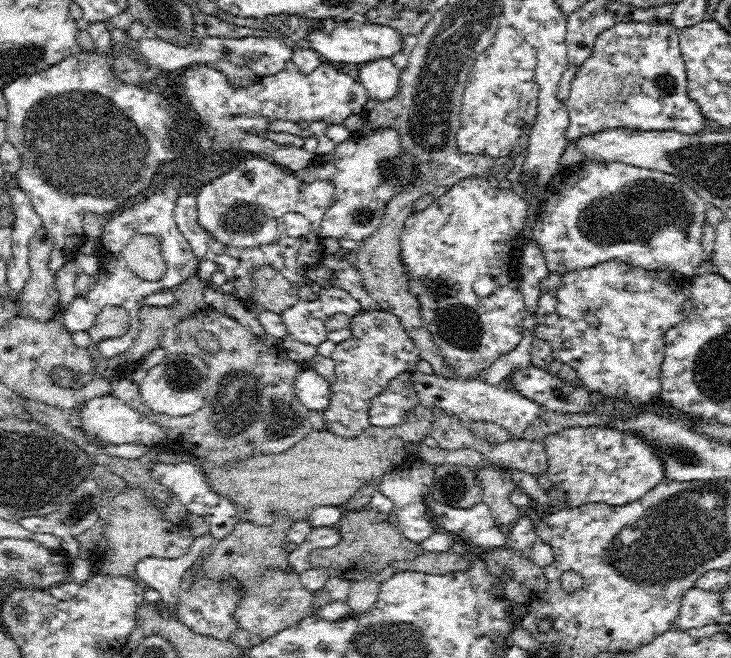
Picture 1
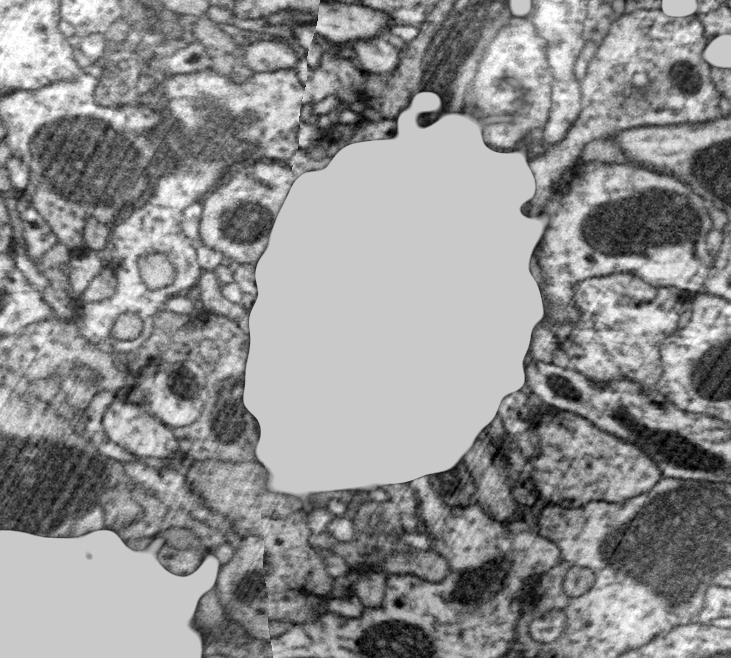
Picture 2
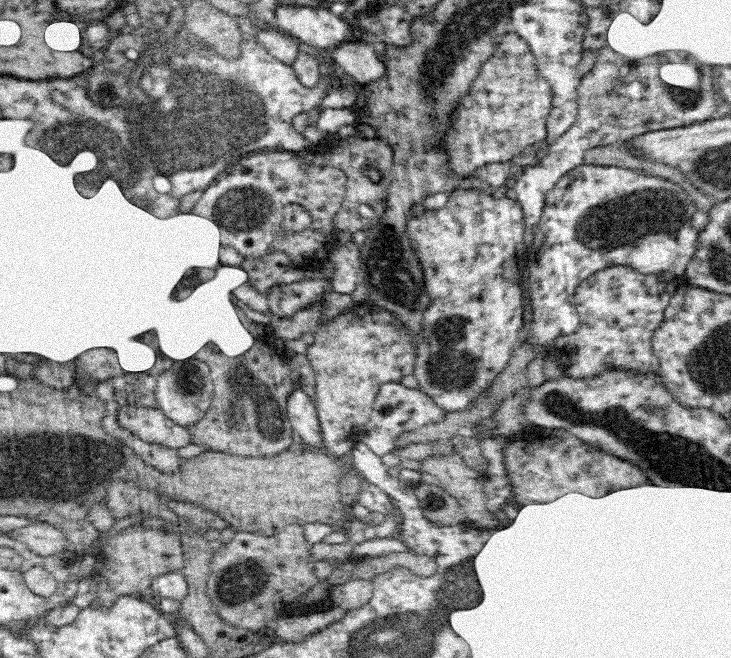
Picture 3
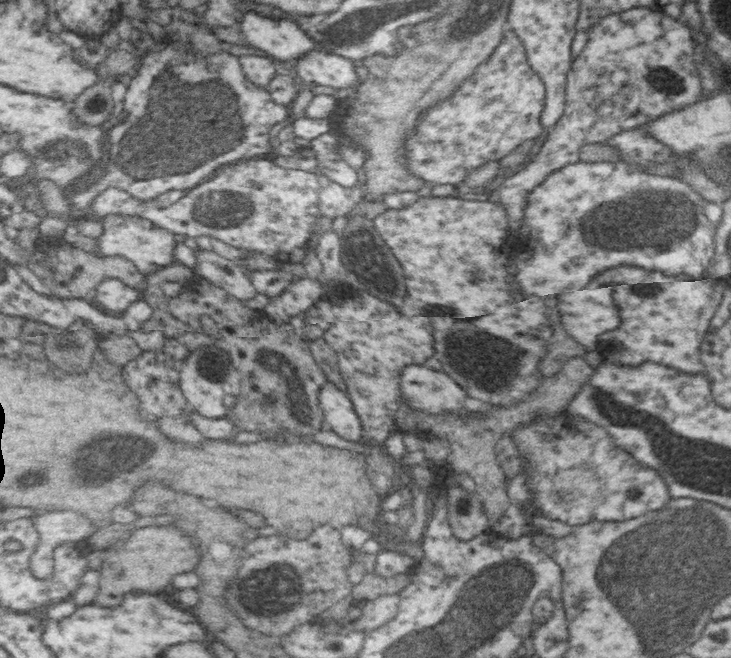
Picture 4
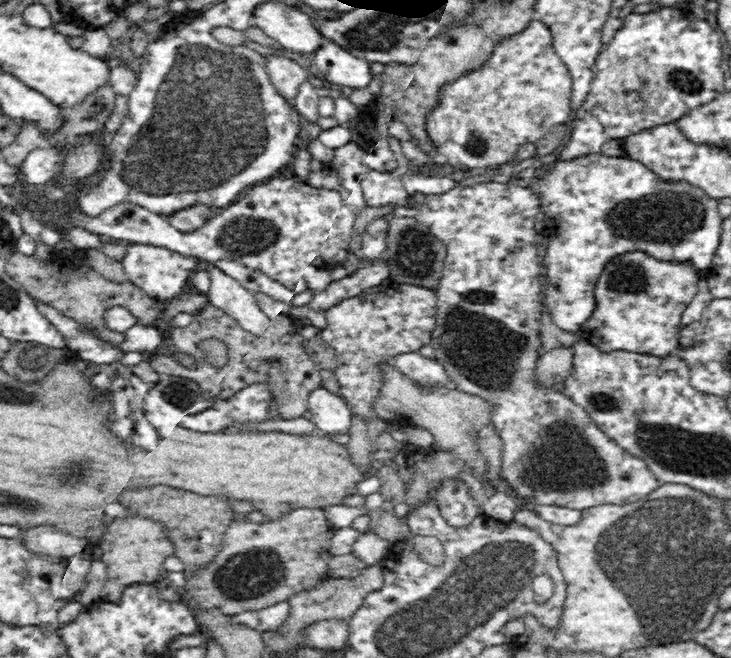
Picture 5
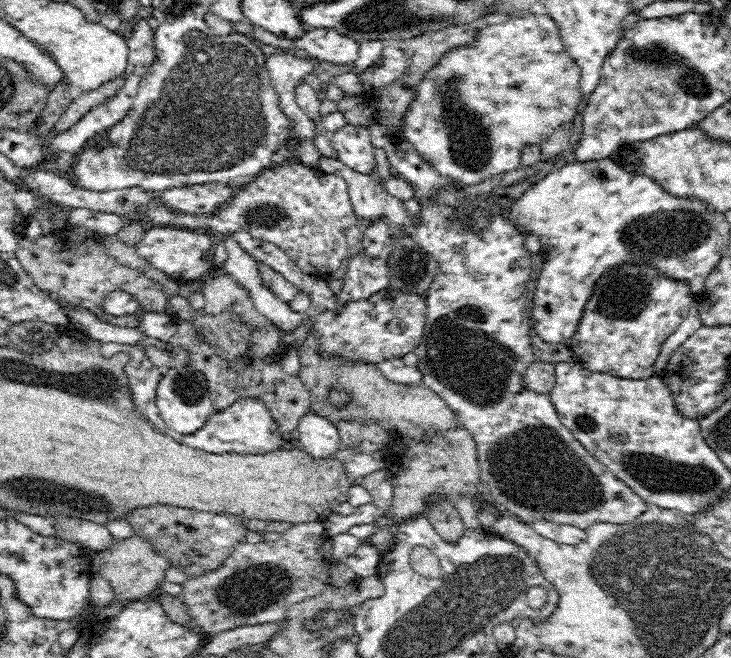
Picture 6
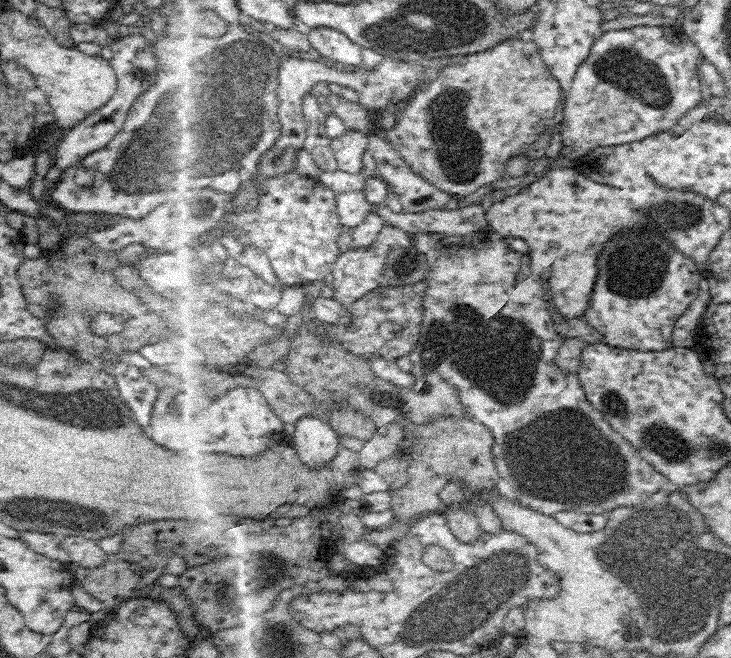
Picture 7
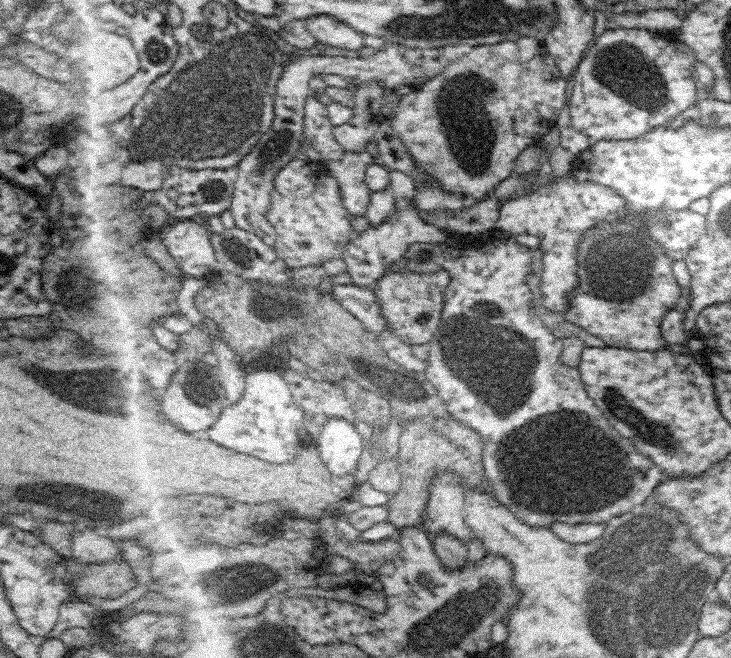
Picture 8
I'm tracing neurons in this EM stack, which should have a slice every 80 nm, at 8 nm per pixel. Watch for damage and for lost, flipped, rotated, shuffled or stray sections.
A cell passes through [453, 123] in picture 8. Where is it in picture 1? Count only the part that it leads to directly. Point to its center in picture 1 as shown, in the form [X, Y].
[501, 100]

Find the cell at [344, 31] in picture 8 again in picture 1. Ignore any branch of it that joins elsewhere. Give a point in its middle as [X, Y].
[383, 82]

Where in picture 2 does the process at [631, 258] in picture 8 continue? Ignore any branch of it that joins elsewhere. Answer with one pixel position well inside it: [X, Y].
[624, 318]

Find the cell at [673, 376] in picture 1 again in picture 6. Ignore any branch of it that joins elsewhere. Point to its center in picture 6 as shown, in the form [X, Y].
[712, 367]

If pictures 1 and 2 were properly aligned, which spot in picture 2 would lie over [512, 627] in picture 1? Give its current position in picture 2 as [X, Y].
[508, 634]

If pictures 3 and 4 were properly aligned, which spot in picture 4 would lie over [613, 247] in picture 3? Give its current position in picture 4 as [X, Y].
[623, 249]

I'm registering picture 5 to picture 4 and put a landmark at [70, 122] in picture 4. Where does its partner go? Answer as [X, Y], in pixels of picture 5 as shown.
[75, 123]

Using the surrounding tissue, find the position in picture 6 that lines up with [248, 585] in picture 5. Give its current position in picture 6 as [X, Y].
[255, 597]

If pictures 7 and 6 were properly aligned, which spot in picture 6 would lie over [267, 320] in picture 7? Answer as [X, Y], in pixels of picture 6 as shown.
[281, 314]

